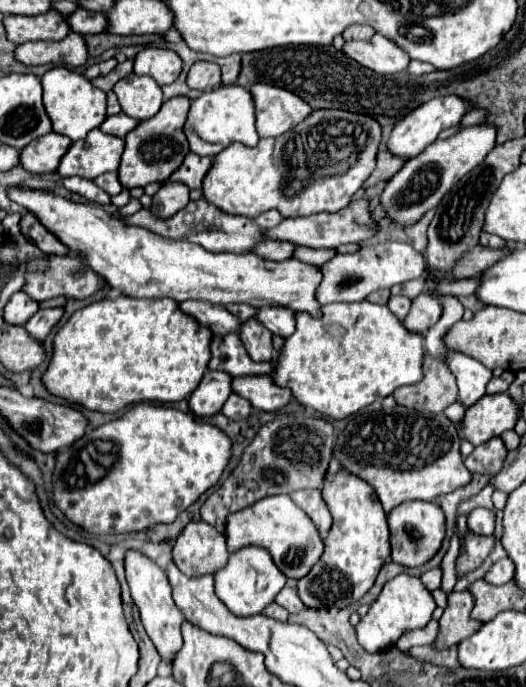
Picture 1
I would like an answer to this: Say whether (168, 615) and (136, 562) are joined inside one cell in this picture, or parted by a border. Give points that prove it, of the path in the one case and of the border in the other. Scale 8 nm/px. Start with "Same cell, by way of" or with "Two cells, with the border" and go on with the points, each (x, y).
Same cell, by way of (154, 606)

